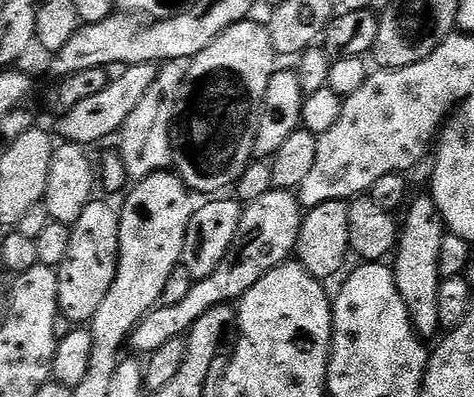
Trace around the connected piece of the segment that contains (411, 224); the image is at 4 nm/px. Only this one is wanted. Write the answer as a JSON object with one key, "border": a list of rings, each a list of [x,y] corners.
{"border":[[[433,197],[415,198],[408,203],[407,209],[404,211],[404,214],[406,213],[405,222],[403,218],[395,251],[397,263],[392,263],[391,269],[397,281],[399,296],[403,296],[403,304],[407,304],[413,331],[423,340],[430,340],[429,338],[433,337],[436,339],[441,330],[439,288],[442,277],[439,272],[439,247],[443,245],[443,236],[447,231],[443,216]]]}

